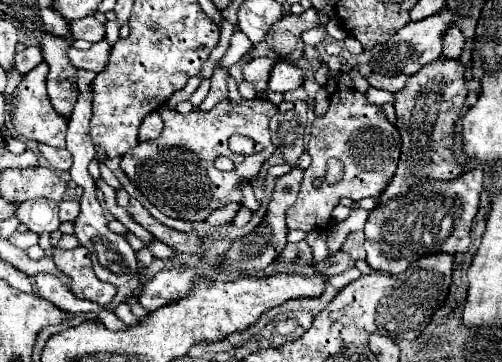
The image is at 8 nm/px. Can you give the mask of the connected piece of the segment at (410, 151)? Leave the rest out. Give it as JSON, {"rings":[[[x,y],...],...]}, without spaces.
{"rings":[[[438,58],[410,76],[406,86],[394,94],[396,126],[402,136],[402,156],[394,178],[380,196],[380,204],[404,196],[412,186],[426,180],[454,180],[460,176],[462,166],[452,156],[454,122],[462,112],[468,88],[464,84],[464,66],[458,60]]]}

